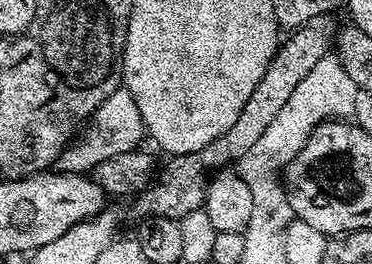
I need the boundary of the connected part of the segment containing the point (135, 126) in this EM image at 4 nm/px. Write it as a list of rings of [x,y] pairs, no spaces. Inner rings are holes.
[[[121,85],[114,93],[110,93],[110,97],[106,97],[106,101],[102,101],[102,105],[98,105],[98,109],[94,109],[79,134],[56,158],[54,167],[55,170],[75,175],[91,173],[98,165],[102,165],[102,161],[110,161],[122,153],[137,150],[145,139],[142,113],[138,113],[134,97],[130,97],[130,93]]]

